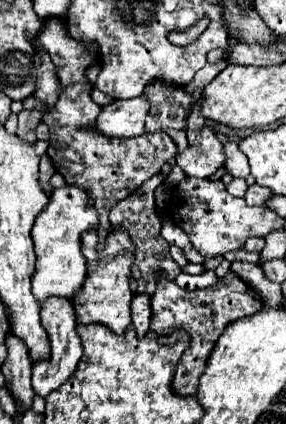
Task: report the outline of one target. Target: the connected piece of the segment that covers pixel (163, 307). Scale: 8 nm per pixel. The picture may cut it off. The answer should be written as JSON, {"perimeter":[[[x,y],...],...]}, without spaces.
{"perimeter":[[[227,272],[217,284],[203,288],[203,290],[195,290],[195,292],[181,290],[171,278],[167,278],[165,274],[159,274],[157,290],[151,296],[151,330],[157,334],[163,334],[169,328],[183,328],[191,336],[191,344],[183,352],[183,356],[177,364],[175,376],[173,376],[173,384],[171,384],[173,392],[177,396],[195,396],[195,392],[197,392],[195,388],[197,388],[201,370],[205,370],[207,358],[209,358],[217,338],[223,334],[225,326],[239,318],[253,316],[261,308],[263,308],[263,302],[259,298],[259,294],[253,288],[249,288],[233,272]]]}

